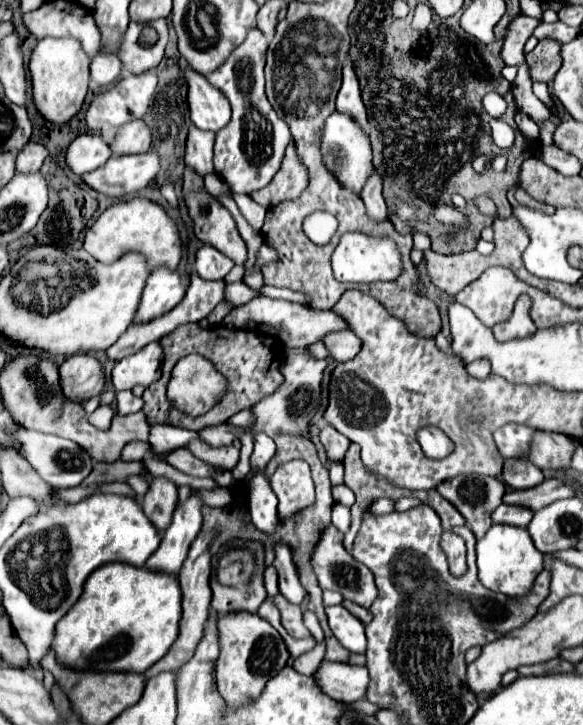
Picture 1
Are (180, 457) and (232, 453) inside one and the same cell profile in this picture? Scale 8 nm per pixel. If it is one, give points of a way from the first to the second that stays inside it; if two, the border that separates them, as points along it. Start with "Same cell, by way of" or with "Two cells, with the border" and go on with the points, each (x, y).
Two cells, with the border (188, 445), (189, 450), (199, 460), (214, 466), (217, 470), (224, 471)

